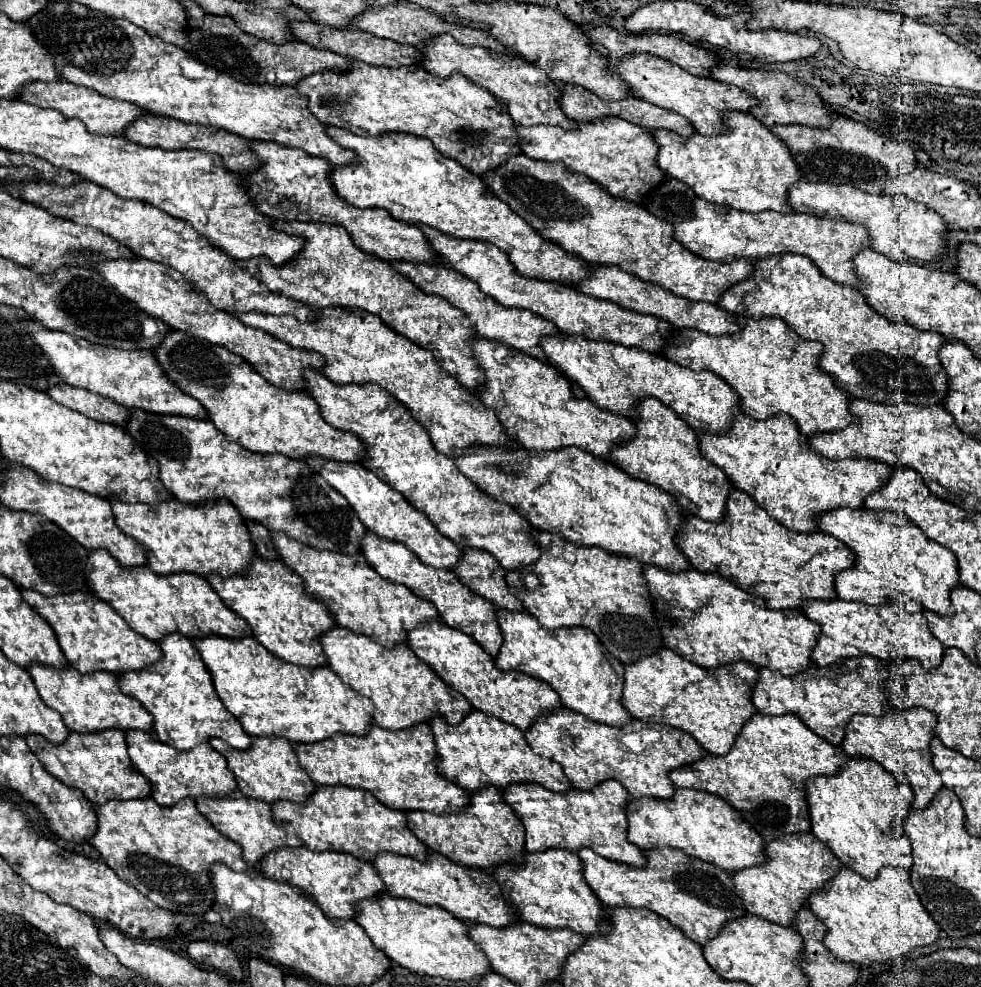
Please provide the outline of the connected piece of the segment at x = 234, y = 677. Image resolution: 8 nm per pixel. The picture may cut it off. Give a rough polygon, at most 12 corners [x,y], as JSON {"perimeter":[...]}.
{"perimeter":[[253,637],[193,639],[253,737],[365,735],[373,705]]}

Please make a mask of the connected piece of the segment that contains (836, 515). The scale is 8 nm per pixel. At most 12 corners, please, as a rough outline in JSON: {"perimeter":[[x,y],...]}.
{"perimeter":[[833,509],[839,599],[953,613],[957,559],[905,513]]}

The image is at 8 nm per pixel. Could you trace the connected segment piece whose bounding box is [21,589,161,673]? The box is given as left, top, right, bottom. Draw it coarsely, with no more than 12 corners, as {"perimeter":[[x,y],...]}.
{"perimeter":[[91,591],[21,597],[81,673],[137,671],[161,659]]}

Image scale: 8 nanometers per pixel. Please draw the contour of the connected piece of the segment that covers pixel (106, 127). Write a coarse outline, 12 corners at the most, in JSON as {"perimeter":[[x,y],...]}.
{"perimeter":[[67,81],[25,83],[17,99],[57,109],[95,135],[121,135],[143,109]]}

